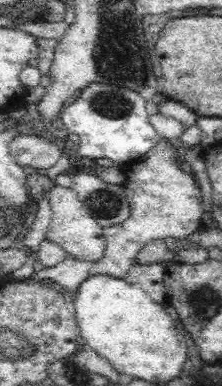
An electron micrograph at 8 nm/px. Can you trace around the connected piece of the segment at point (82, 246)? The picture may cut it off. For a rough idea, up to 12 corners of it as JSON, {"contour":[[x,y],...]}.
{"contour":[[72,188],[48,192],[51,219],[45,236],[68,257],[102,260],[102,226],[82,216]]}

